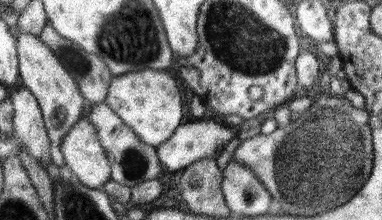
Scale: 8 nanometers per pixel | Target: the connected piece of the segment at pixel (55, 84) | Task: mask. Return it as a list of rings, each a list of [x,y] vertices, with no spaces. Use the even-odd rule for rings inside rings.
[[[17,31],[16,48],[18,55],[18,73],[20,74],[19,83],[23,83],[23,85],[31,91],[40,105],[45,128],[47,128],[49,140],[51,141],[51,161],[53,165],[57,165],[59,169],[61,167],[63,171],[69,171],[69,169],[65,169],[65,159],[63,153],[60,151],[61,139],[66,135],[66,132],[69,131],[69,128],[73,127],[73,124],[77,123],[77,120],[85,115],[88,102],[83,95],[81,95],[77,83],[73,82],[73,77],[65,70],[64,65],[61,64],[61,61],[55,56],[55,53],[51,51],[51,48],[45,46],[45,43],[42,43],[37,36],[31,35],[31,33],[21,33],[21,31]]]

